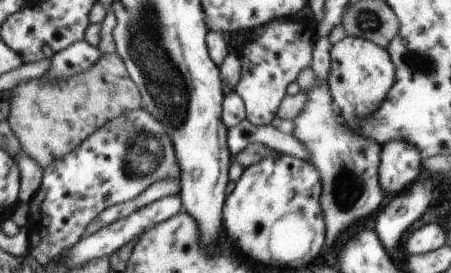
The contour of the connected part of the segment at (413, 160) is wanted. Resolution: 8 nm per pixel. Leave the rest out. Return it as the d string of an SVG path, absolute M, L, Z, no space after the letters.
M393 140L382 145L379 181L385 196L396 194L416 181L422 160L418 148L410 142Z

